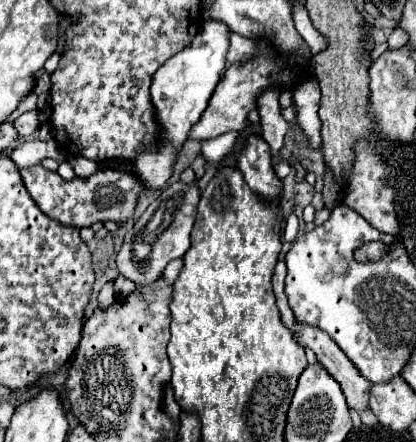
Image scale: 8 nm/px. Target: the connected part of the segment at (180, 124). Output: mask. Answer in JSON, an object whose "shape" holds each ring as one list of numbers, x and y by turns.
{"shape":[[205,22,201,32,195,36,193,44,169,58,155,74,151,82,151,102,155,106,155,120,159,124,159,140,157,144,141,152,133,162,133,176,143,184,145,190,155,192,163,190,173,176,173,166,177,156,189,138,189,130,201,118,207,102,221,80,221,72,225,68,225,54,229,48,229,28,219,22]]}

